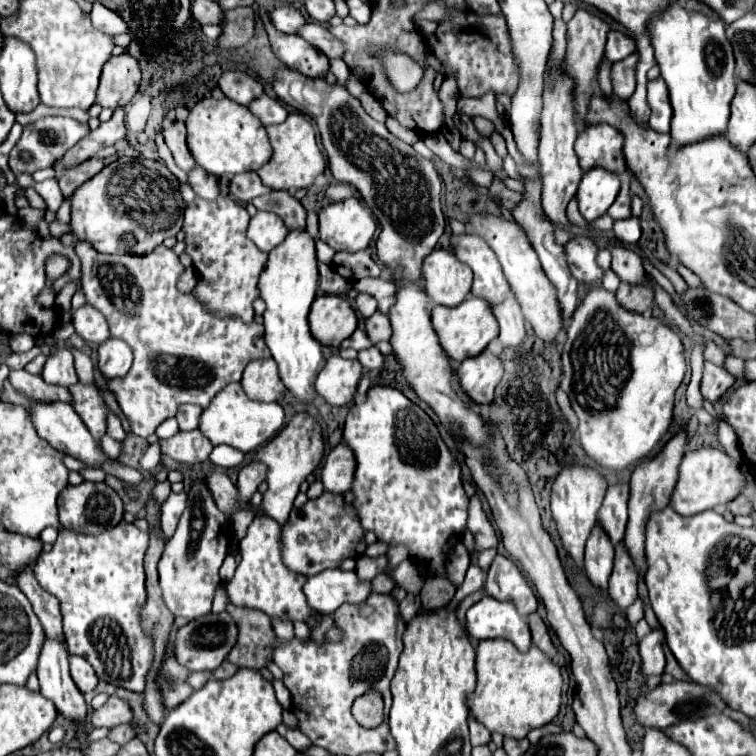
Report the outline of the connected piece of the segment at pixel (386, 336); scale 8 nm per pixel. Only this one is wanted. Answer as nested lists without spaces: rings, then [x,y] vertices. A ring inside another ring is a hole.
[[[380,310],[366,320],[366,334],[370,338],[372,344],[378,344],[382,340],[390,340],[392,328],[390,328],[390,320],[388,316],[384,316]]]

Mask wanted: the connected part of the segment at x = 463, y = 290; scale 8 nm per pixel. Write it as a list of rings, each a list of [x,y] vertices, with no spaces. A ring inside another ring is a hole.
[[[436,248],[422,264],[426,294],[434,304],[458,306],[470,294],[472,270],[464,266],[452,252]]]

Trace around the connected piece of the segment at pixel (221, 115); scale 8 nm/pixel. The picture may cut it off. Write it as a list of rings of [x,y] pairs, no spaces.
[[[230,98],[200,100],[186,118],[188,148],[200,168],[214,176],[236,176],[248,170],[256,172],[272,158],[270,138],[262,122],[252,112]]]

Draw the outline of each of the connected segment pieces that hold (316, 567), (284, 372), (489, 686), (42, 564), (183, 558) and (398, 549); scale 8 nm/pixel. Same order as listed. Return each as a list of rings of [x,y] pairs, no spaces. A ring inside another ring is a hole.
[[[324,492],[316,500],[308,500],[302,508],[294,508],[290,512],[288,522],[282,526],[282,562],[284,562],[284,566],[288,566],[288,570],[292,570],[296,574],[314,576],[326,568],[336,568],[340,564],[340,560],[344,560],[348,556],[360,558],[364,554],[364,550],[366,550],[364,530],[360,528],[356,510],[352,506],[346,506],[342,496],[334,496],[330,492]]]
[[[290,232],[286,240],[268,254],[268,264],[260,274],[258,288],[260,298],[266,302],[266,346],[272,352],[272,358],[278,362],[280,378],[298,404],[314,404],[318,398],[314,378],[324,362],[322,344],[310,334],[308,328],[308,310],[318,290],[318,260],[314,240],[306,232]]]
[[[506,638],[482,640],[476,648],[476,672],[478,672],[478,686],[474,694],[468,698],[470,712],[480,720],[490,732],[500,732],[502,736],[524,738],[530,730],[542,728],[544,724],[552,722],[554,716],[560,712],[562,704],[562,670],[554,664],[538,646],[530,646],[528,652],[516,650],[516,646]]]
[[[120,522],[116,528],[98,536],[60,530],[52,552],[42,552],[36,560],[34,574],[38,582],[60,600],[64,616],[64,636],[70,654],[82,654],[96,670],[98,678],[126,688],[130,692],[144,690],[144,678],[152,664],[152,640],[140,628],[140,610],[146,602],[144,588],[144,554],[148,550],[148,534],[140,532],[134,524]]]
[[[196,480],[188,492],[188,506],[180,518],[180,524],[158,562],[162,600],[174,616],[200,618],[210,612],[220,584],[218,570],[228,554],[228,538],[228,516],[216,508],[204,482]]]
[[[402,545],[391,547],[387,552],[387,557],[389,562],[385,573],[389,575],[394,567],[408,558],[408,549]]]

